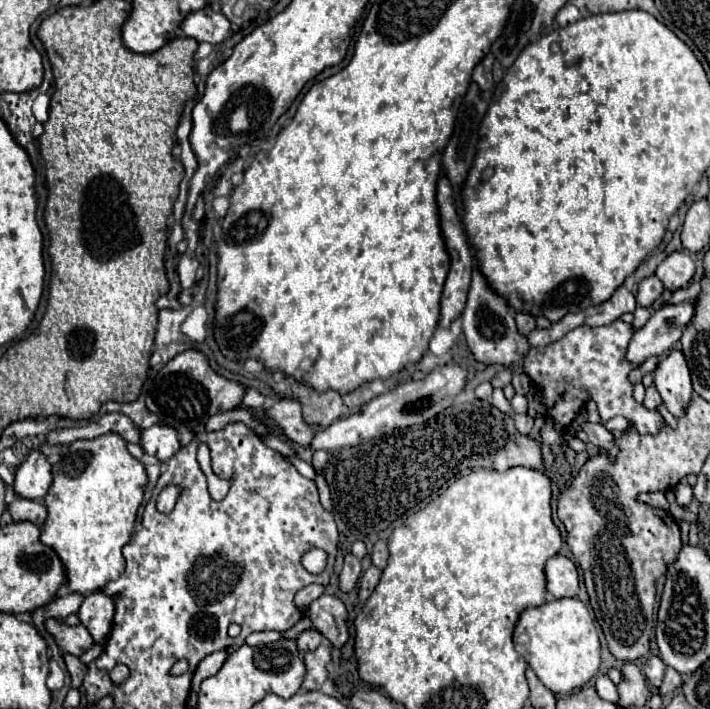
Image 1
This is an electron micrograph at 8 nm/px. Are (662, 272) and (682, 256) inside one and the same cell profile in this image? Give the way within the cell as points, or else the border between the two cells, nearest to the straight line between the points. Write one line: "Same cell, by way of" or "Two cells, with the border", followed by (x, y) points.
Same cell, by way of (670, 262)

